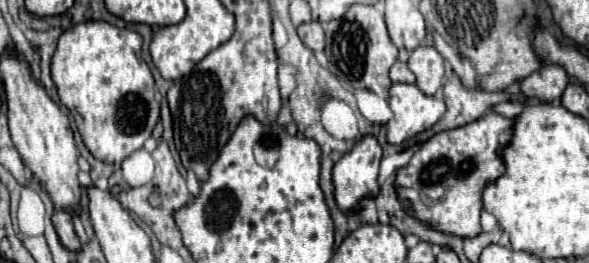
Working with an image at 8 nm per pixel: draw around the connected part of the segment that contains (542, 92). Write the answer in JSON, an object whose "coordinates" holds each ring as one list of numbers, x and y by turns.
{"coordinates":[[543,65,539,71,531,73,521,81,521,93,525,97,535,97,539,101,551,103,559,99,569,85,569,77,559,65]]}

